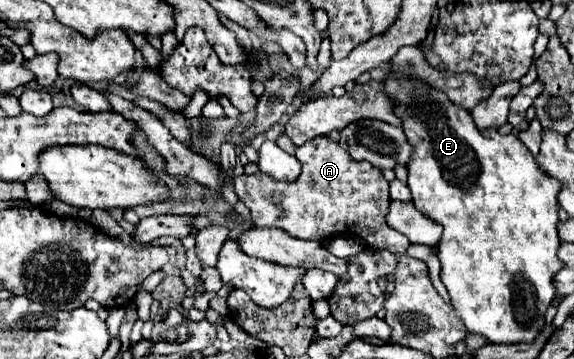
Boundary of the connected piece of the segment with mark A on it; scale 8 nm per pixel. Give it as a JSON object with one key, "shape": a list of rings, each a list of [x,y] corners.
{"shape":[[[315,137],[297,149],[301,175],[293,183],[271,181],[265,173],[235,177],[235,193],[249,207],[257,227],[279,227],[297,239],[325,243],[329,237],[353,237],[373,249],[405,253],[409,239],[393,231],[387,221],[389,183],[371,163],[357,163],[331,137]]]}

